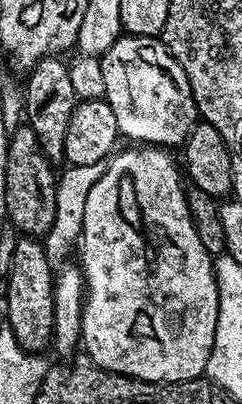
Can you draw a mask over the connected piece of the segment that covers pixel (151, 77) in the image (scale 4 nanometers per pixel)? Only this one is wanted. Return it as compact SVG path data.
M125 33L100 58L104 83L103 101L110 104L116 123L123 137L137 138L140 144L155 144L160 148L179 147L188 137L198 118L196 102L186 72L168 53L159 37L139 38L137 34Z

